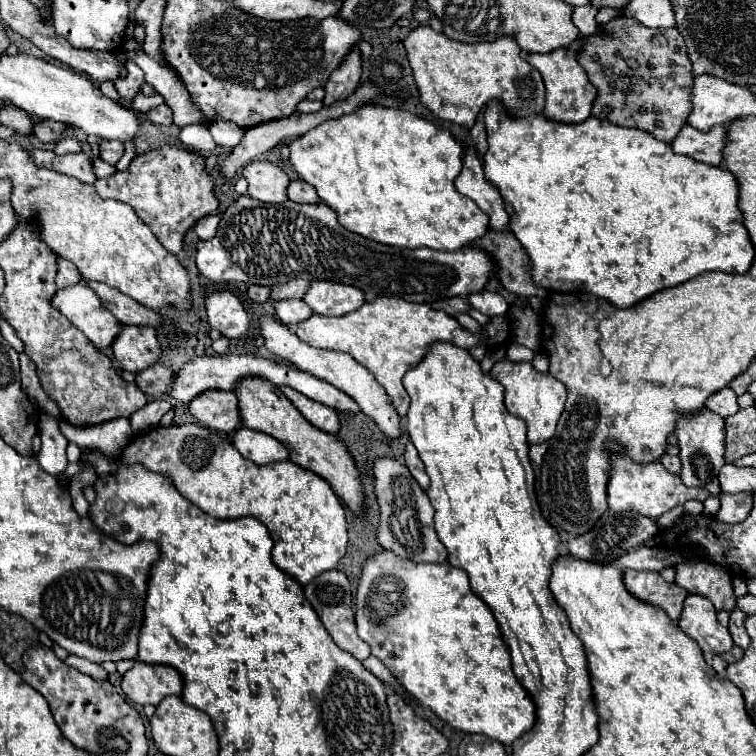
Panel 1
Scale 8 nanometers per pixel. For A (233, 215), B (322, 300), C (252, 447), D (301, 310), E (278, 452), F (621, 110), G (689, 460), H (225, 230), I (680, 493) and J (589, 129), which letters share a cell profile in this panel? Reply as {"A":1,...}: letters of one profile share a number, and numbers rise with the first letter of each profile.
{"A":1,"B":2,"C":3,"D":4,"E":3,"F":5,"G":6,"H":1,"I":7,"J":8}

